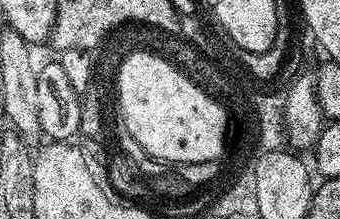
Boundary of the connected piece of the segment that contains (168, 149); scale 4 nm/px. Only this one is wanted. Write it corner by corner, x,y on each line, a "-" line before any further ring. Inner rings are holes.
135,50
131,54
132,56
124,58
119,76
117,75
121,124
128,128
148,155
164,165
167,163
182,166
187,163
218,161
221,142
219,108
214,108
211,100
201,98
195,91
189,90
187,82
181,82
181,78
174,76
171,68
166,68
168,61
148,51

